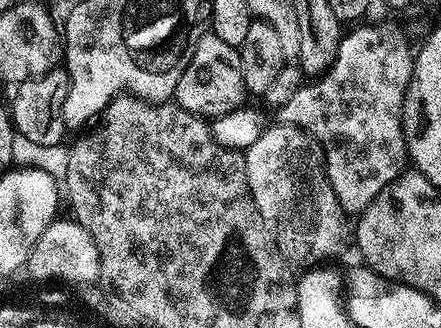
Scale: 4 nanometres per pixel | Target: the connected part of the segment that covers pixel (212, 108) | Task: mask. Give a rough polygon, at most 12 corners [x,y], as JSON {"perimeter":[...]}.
{"perimeter":[[205,33],[174,102],[208,121],[250,95],[237,48]]}

